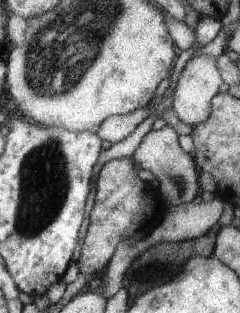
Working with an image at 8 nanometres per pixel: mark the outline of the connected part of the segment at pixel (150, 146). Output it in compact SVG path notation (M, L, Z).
M169 124L159 130L151 129L142 138L132 155L132 160L137 164L138 169L150 170L158 178L158 191L164 201L164 207L190 203L198 200L201 194L199 168L192 153L181 148L178 138L176 129Z

